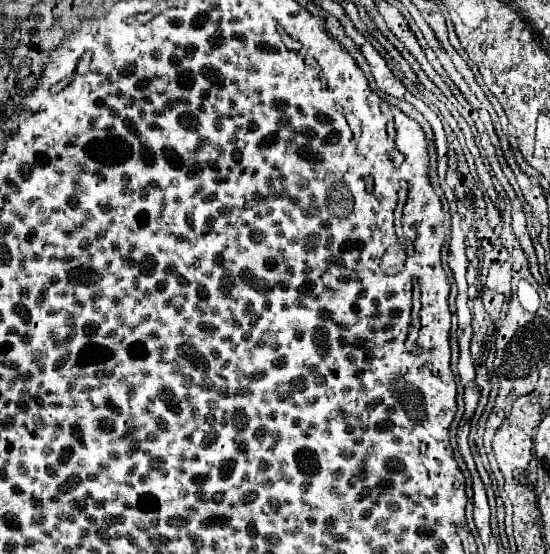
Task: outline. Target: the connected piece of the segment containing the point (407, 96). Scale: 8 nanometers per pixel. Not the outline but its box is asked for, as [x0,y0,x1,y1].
[359,41,415,105]

